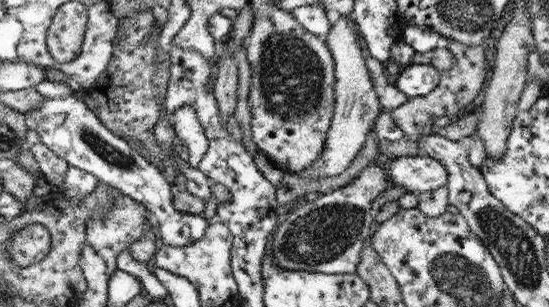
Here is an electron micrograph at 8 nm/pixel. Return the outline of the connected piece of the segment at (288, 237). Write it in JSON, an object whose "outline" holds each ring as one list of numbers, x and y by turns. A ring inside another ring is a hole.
{"outline":[[378,153,372,163,364,166,358,176,350,183,320,194,313,202,302,201,302,206,295,209,272,238,272,260,278,268,284,270,304,270,322,272,322,274,357,273,361,252,375,229,375,219,369,214,372,202,378,194,392,188,386,166,394,155]]}

